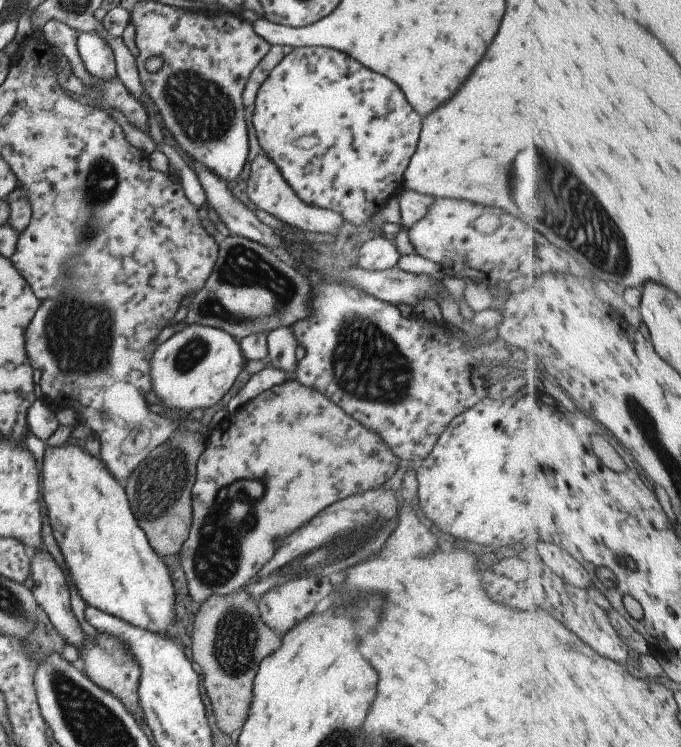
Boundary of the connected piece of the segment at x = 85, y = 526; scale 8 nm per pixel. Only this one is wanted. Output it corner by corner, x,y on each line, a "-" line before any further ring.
66,442
64,445
56,445
55,447
51,447
50,445
45,446
44,456
42,456
42,492
44,492
44,502
46,502
46,508
48,508
50,526
56,526
56,528
52,528
52,532
54,532
52,536
56,538
56,542
58,542
58,546
60,546
60,551
64,555
64,560
67,563
66,566
68,566
72,580
74,584
76,584
78,592
86,602
86,605
102,609
136,627
174,637
174,632
172,632
171,627
175,623
176,588
172,585
168,568
164,565
163,558
156,555
156,552
154,552
147,540
147,535
136,523
129,501
127,500
123,483
113,477
101,460
89,454
85,449
79,448
76,444

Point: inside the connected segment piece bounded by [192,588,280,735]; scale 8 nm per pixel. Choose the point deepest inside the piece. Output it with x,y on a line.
230,640

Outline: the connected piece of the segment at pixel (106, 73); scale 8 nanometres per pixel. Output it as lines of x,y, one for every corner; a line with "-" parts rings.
92,30
79,33
75,46
91,75
102,79
116,77
115,55
107,38
100,32

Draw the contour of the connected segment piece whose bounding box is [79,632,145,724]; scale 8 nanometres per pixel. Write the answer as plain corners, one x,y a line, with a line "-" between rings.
100,633
94,643
94,640
87,635
85,641
85,648
80,649
85,662
85,674
101,689
109,691
113,696
116,696
124,707
133,715
139,724
145,722
143,713
139,706
139,699
137,698
137,687
139,684
139,667
137,663
133,662
129,651
122,645
115,637
111,635

